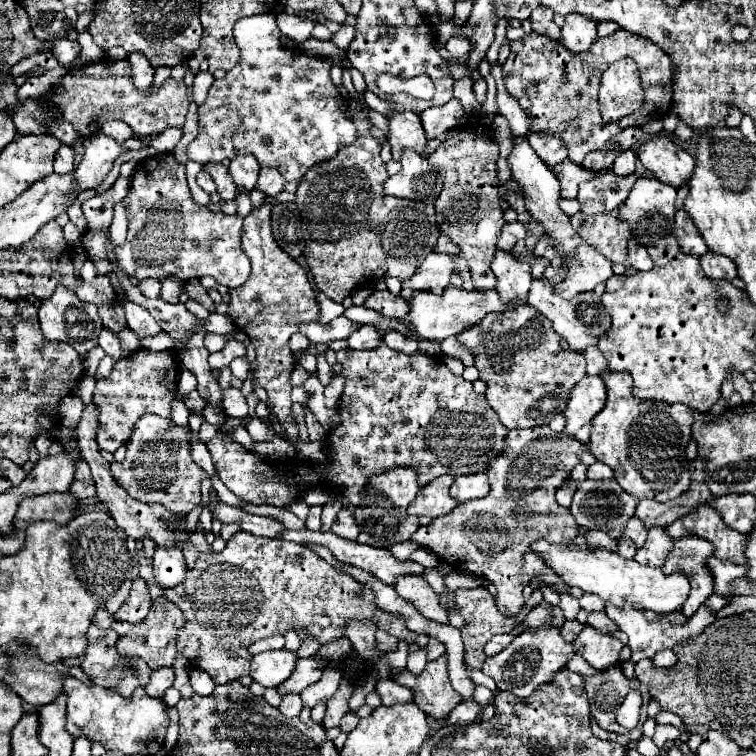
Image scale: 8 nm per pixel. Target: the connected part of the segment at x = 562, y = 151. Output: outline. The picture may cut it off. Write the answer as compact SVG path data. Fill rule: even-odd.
M532 132L528 134L528 142L534 148L534 152L546 162L548 166L554 166L568 158L568 148L562 138L548 134L548 132Z

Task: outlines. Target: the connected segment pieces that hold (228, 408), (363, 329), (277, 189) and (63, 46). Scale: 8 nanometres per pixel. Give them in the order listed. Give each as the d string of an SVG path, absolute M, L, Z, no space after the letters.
M228 386L228 388L222 390L222 408L232 418L244 418L244 416L248 416L246 398L242 396L242 392L238 388L232 388L232 386Z
M360 326L346 338L346 342L352 350L370 350L382 342L382 336L374 326Z
M262 168L260 178L256 182L256 188L266 192L268 196L278 196L284 188L284 178L278 172L278 168Z
M56 40L52 54L62 66L68 66L80 54L80 44L76 40Z

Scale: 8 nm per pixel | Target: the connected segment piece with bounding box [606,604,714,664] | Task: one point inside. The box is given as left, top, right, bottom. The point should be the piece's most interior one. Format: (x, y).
(645, 638)

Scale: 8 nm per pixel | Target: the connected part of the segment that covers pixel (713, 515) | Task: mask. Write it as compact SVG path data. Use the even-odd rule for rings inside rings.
M700 504L694 512L674 520L668 526L672 540L678 540L686 534L700 536L714 544L714 556L734 564L746 564L746 534L740 534L726 526L722 516L708 504Z

